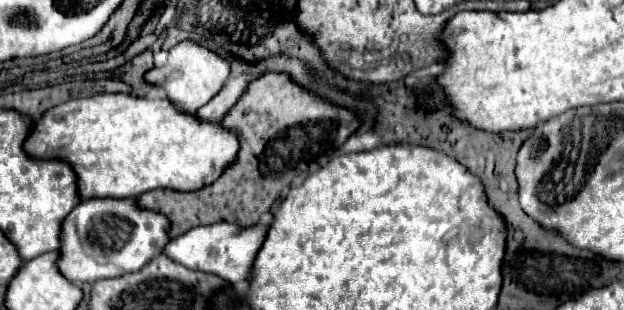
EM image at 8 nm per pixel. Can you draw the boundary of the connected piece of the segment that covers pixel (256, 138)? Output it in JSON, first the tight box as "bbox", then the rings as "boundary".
{"bbox":[135,72,359,238],"boundary":[[[267,72],[249,82],[241,98],[221,118],[221,126],[237,130],[241,148],[219,180],[197,192],[153,190],[135,200],[139,208],[163,212],[169,218],[171,238],[201,224],[231,222],[243,228],[257,224],[277,202],[277,194],[305,170],[305,164],[339,148],[357,130],[359,120],[355,112],[303,90],[287,74]]]}

